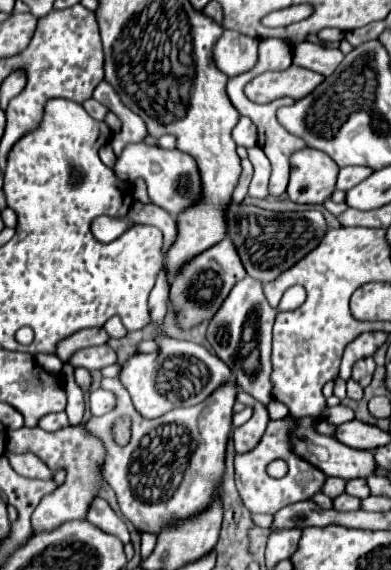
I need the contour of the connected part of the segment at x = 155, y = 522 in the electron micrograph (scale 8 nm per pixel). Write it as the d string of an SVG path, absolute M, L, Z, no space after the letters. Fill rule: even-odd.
M103 378L101 388L109 390L115 394L115 408L101 418L91 418L89 424L85 424L85 430L93 436L97 436L103 446L105 446L105 458L99 468L103 480L115 490L119 510L127 520L135 524L139 532L153 532L159 534L161 526L169 522L171 518L181 518L181 516L193 516L195 512L205 510L213 496L217 494L221 486L221 472L223 472L223 462L225 462L225 444L231 432L231 412L235 404L235 394L237 388L233 384L225 384L225 388L219 388L209 396L205 402L189 408L177 408L173 412L167 412L165 416L157 420L145 420L135 408L133 402L129 400L129 394L125 388L121 388L121 382L117 378ZM119 416L129 416L133 420L133 436L127 446L117 446L111 438L111 424Z

